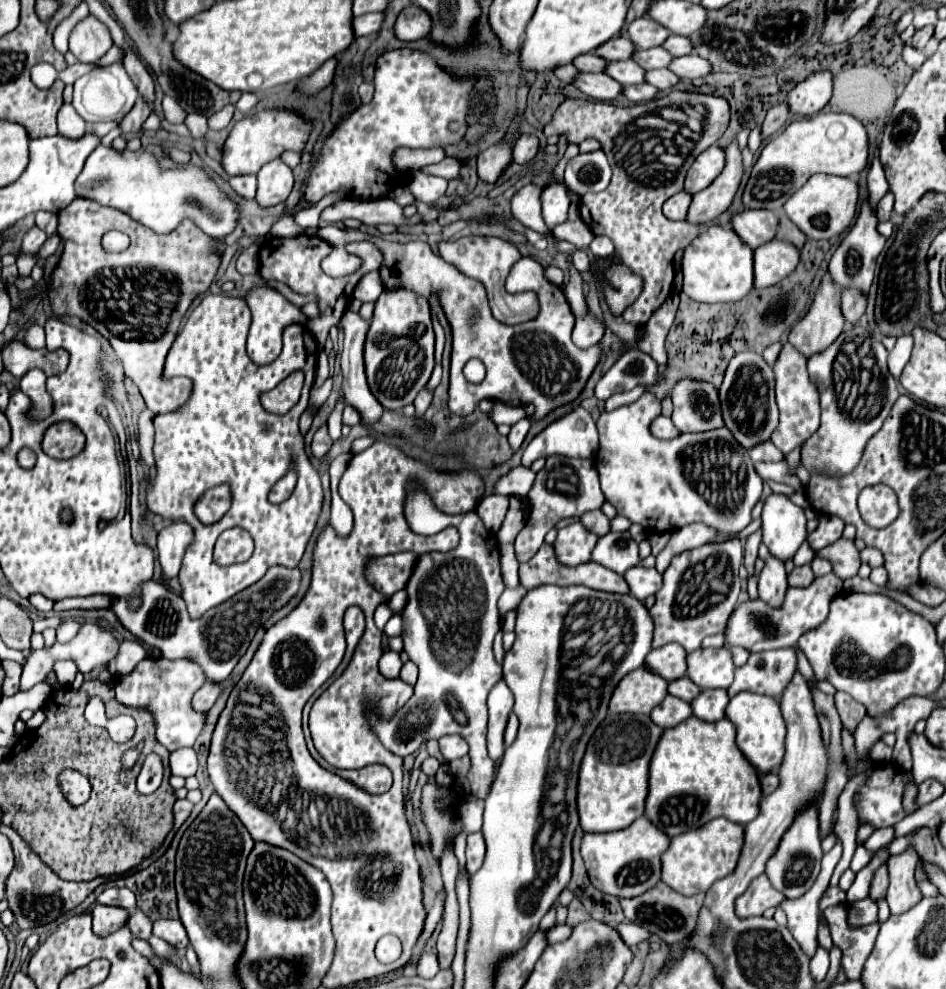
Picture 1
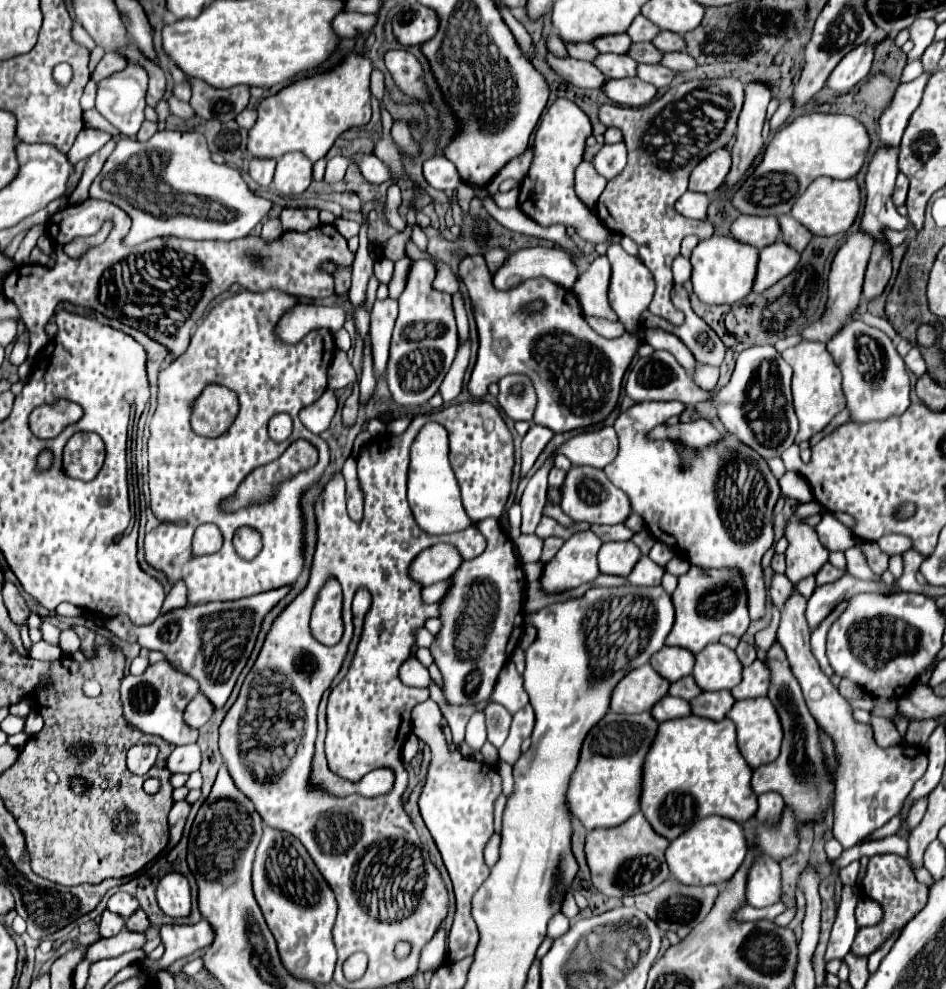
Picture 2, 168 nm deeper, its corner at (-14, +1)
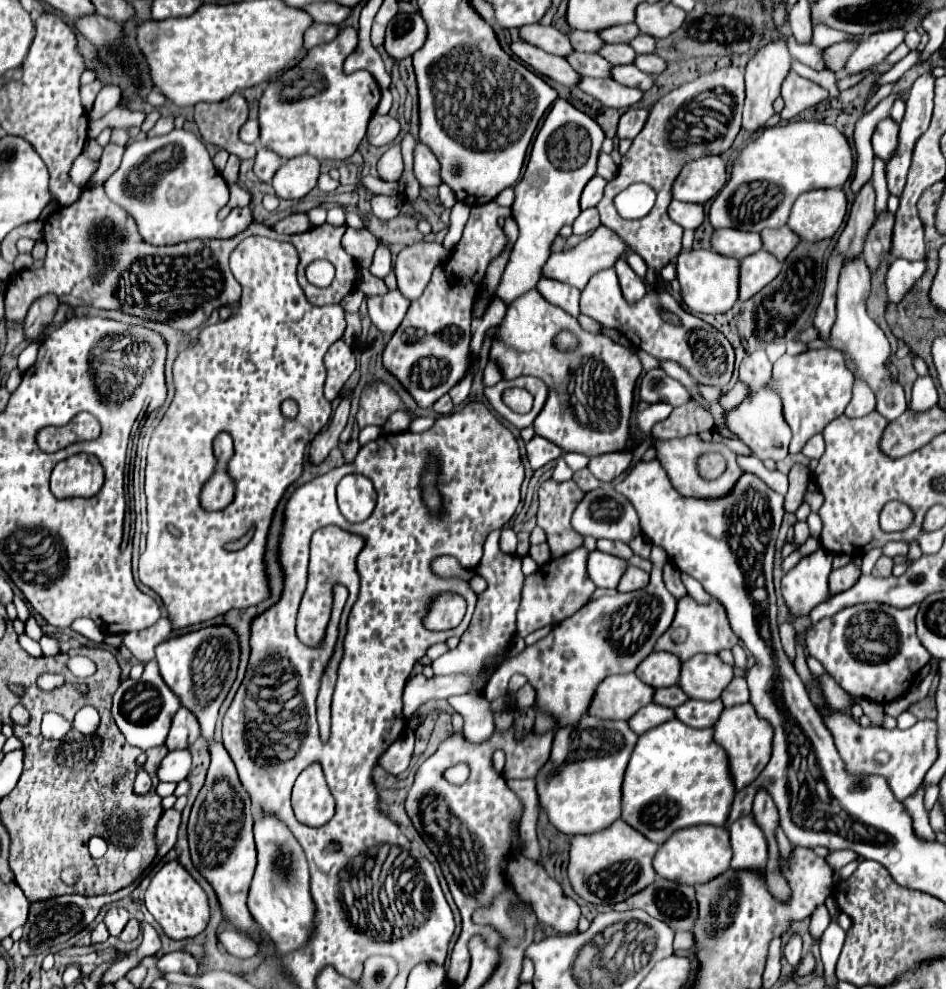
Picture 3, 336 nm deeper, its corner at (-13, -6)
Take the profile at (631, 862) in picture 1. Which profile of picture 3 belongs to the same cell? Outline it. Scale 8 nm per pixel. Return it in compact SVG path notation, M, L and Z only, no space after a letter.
M623 819L615 821L609 829L575 835L569 851L569 879L573 891L593 905L615 905L625 901L655 881L657 873L653 869L653 857L657 849L657 843L649 841Z

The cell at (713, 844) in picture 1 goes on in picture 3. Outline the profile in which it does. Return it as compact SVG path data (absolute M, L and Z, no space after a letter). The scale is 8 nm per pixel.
M695 825L673 833L673 837L669 837L669 841L659 847L657 857L653 859L653 867L661 877L669 881L677 881L683 885L701 885L729 869L731 853L733 851L729 843L729 831L725 827Z

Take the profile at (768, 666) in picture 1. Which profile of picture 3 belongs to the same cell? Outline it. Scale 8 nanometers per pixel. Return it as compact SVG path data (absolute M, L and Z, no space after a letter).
M735 677L727 689L721 693L721 701L725 707L733 707L733 705L741 705L749 701L749 685L745 681L745 677Z

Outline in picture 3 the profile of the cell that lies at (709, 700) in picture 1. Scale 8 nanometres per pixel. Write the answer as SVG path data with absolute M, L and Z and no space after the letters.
M689 699L685 705L675 709L675 715L679 721L683 721L689 727L697 727L697 729L705 729L705 727L713 727L723 711L723 701L715 699L715 701L695 701Z

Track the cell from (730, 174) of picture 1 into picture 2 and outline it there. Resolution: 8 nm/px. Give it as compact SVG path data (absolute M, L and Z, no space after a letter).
M750 80L746 84L744 108L738 118L736 144L732 148L732 168L726 178L726 186L736 186L742 182L744 172L750 168L752 160L762 148L762 126L766 120L766 108L772 98L770 84L762 80Z

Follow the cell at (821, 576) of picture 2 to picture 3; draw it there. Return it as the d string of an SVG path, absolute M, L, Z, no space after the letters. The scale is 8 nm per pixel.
M849 563L847 567L831 571L829 589L831 589L831 593L841 593L841 591L849 589L857 579L859 579L859 569L853 563Z

